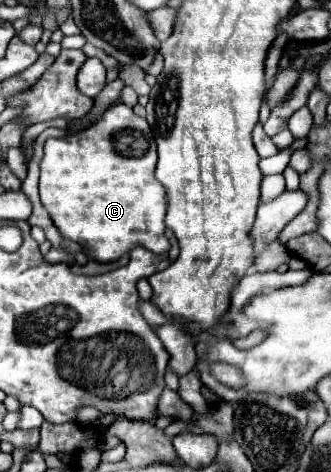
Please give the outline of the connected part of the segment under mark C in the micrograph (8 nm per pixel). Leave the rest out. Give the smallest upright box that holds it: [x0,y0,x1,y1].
[40,103,170,263]

